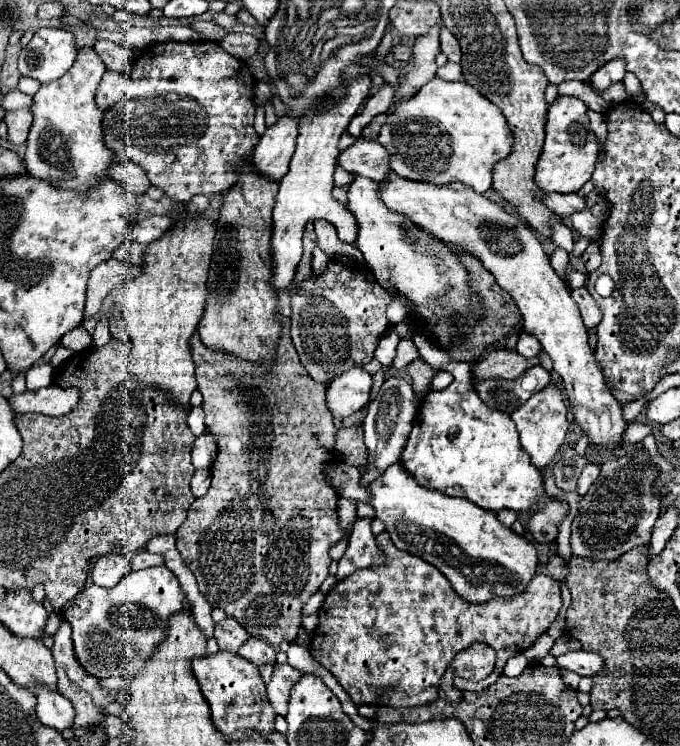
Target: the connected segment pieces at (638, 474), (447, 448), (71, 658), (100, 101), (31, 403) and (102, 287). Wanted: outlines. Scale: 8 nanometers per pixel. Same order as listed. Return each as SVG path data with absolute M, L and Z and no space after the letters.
M629 446L619 458L607 460L601 474L579 500L577 516L571 524L571 552L581 558L617 560L621 554L651 540L653 524L659 516L661 502L653 494L653 480L659 474L653 462L647 462L647 450Z
M447 358L443 364L443 370L451 372L455 380L451 386L447 386L447 390L431 392L427 396L429 404L421 406L421 412L417 420L413 422L413 430L405 444L401 464L409 470L409 474L423 488L439 490L447 496L467 498L483 510L497 512L497 510L509 508L515 512L523 512L523 510L529 510L531 504L541 502L545 498L543 478L539 472L535 472L535 466L531 466L529 462L529 454L519 444L519 434L515 430L511 416L505 412L493 410L481 402L481 398L471 386L467 362L457 362L457 360Z
M67 620L61 622L61 628L53 638L55 638L55 644L53 644L51 652L55 658L55 668L57 668L57 678L59 678L57 688L75 706L75 712L77 712L75 728L87 730L87 728L101 726L107 718L105 708L117 700L117 694L103 690L101 684L97 682L97 678L91 678L89 674L83 674L83 670L79 670L79 662L75 662L75 654L73 654L73 646L71 646L71 626L67 624Z
M105 72L103 78L101 78L101 82L99 82L97 94L95 94L97 108L101 112L105 112L107 108L111 108L115 102L119 102L125 96L129 84L131 84L129 76L119 74L119 72Z
M55 384L35 390L35 392L23 392L9 398L9 404L13 412L39 412L49 416L63 416L73 410L73 406L79 402L79 390L75 388L59 388Z
M109 258L107 262L99 264L91 270L89 284L87 284L87 304L85 304L85 318L97 314L101 310L101 302L109 290L119 286L121 282L139 274L139 266L129 268L123 262Z

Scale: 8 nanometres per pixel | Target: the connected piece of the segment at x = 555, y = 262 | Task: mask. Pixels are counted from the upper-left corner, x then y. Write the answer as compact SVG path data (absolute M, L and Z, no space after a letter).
M557 248L557 250L553 252L553 256L551 256L551 266L553 266L553 270L563 278L565 272L567 272L567 266L569 266L569 256L567 256L567 252L561 250L561 248Z

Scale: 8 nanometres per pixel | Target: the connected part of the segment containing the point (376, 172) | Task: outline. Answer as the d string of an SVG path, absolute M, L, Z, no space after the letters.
M363 136L349 150L341 152L337 162L347 172L367 176L375 182L385 182L391 172L387 150L383 150L383 146L379 142L367 140Z

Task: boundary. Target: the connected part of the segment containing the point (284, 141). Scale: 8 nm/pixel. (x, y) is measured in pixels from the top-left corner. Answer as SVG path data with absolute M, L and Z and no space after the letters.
M287 116L279 118L275 126L267 128L259 144L255 146L251 166L255 166L255 170L259 170L261 176L273 182L281 182L281 178L289 170L291 154L295 152L295 138L297 122Z

